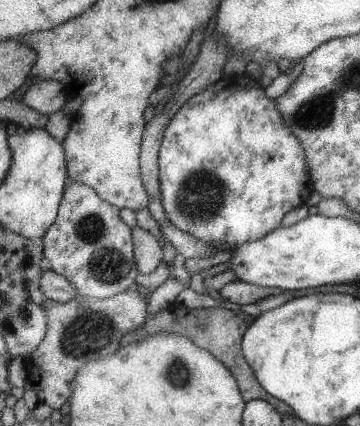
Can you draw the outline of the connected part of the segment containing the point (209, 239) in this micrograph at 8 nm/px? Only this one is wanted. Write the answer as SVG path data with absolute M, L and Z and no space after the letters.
M251 72L237 73L235 75L221 77L217 82L209 84L207 88L197 92L188 98L179 106L179 110L168 120L167 126L163 131L158 150L158 175L159 175L159 201L165 219L171 222L171 226L175 226L177 230L202 240L209 244L226 244L228 248L234 247L236 244L244 242L255 242L262 239L263 236L269 234L269 230L275 230L281 222L281 218L285 216L287 210L295 208L297 204L301 204L309 192L311 192L310 180L307 180L305 174L305 155L306 152L302 148L301 142L297 142L295 146L295 136L291 132L286 120L282 116L282 112L278 109L276 100L271 100L265 96L264 89L261 88L256 80L256 76Z

